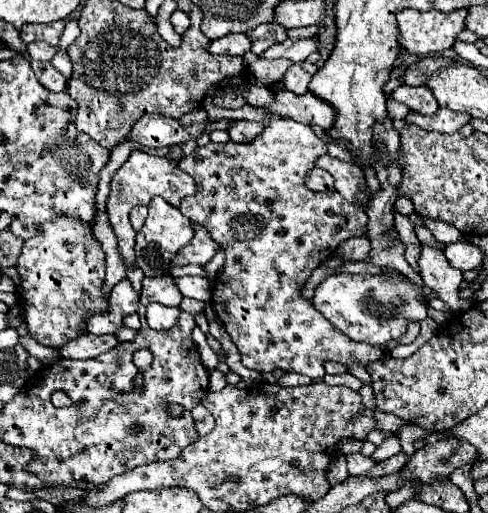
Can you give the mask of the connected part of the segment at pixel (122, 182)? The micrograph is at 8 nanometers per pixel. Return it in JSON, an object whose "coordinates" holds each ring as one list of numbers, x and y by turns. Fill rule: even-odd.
{"coordinates":[[131,151,129,159,121,165,121,169,117,169,111,177,111,193,107,197,107,215,117,241,119,241,119,253,125,265,135,265,136,255,133,255,133,247,135,247,136,232,131,227,129,221,129,211,135,205,149,205,149,201,155,195,161,195,165,201,169,201,171,205,179,207,179,201,187,195,195,193,195,181,193,177,189,177,187,173,179,171,175,161,169,161,165,157,153,157,147,155,143,151],[127,217,127,222,125,221]]}

